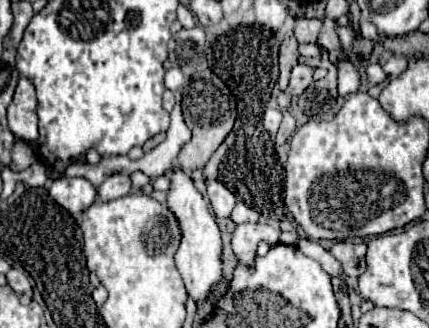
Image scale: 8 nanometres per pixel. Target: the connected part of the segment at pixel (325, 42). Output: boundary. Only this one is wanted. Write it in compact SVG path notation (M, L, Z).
M325 20L325 22L323 22L323 28L321 28L321 32L319 32L317 44L319 44L325 52L333 52L333 50L339 46L339 38L337 38L335 26L337 26L335 20Z

